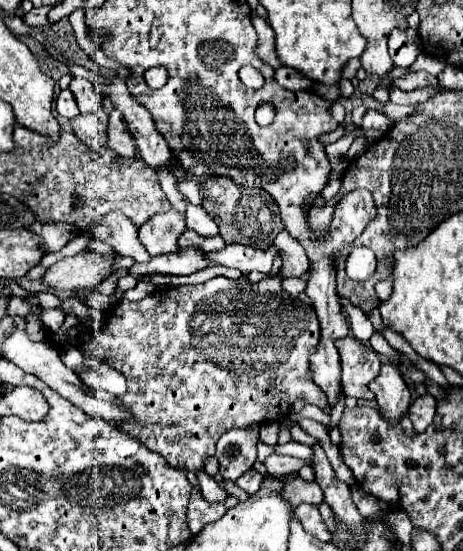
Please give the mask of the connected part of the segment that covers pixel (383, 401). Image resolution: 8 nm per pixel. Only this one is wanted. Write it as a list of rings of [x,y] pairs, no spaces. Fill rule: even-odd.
[[[392,363],[382,365],[380,375],[370,383],[370,391],[376,395],[378,407],[382,415],[386,417],[386,421],[400,423],[410,407],[412,395],[398,367]]]

